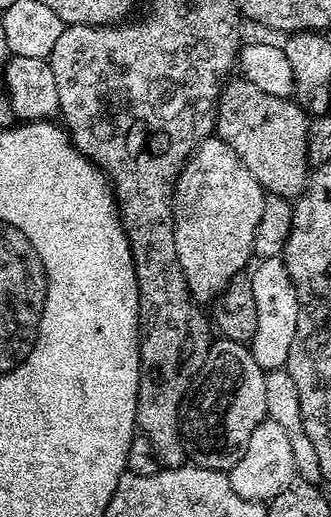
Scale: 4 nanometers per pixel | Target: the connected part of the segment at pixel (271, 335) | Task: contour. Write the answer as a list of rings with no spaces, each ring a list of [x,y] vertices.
[[[266,257],[259,262],[256,270],[251,270],[254,287],[254,303],[258,307],[258,331],[254,331],[250,348],[258,367],[266,371],[283,369],[288,364],[290,347],[294,343],[294,335],[298,327],[298,295],[294,291],[294,283],[290,279],[290,271],[286,271],[280,257]]]

